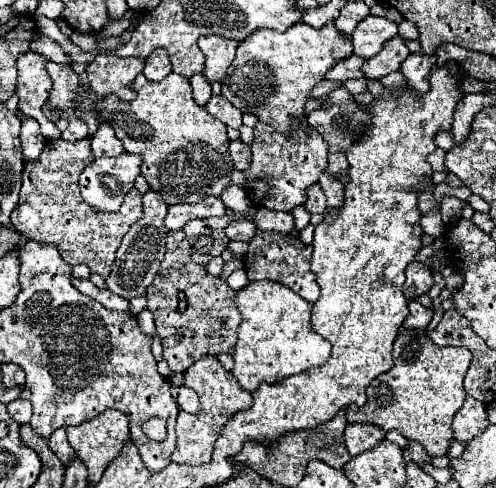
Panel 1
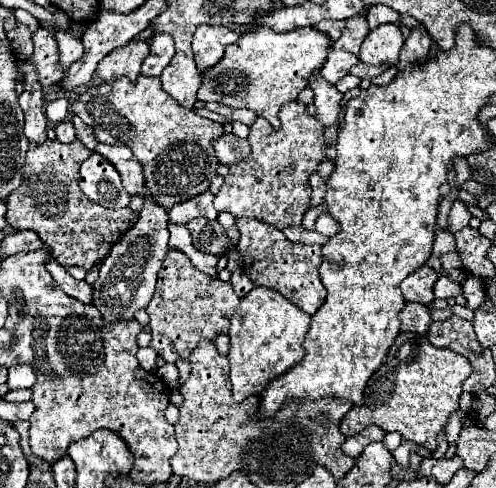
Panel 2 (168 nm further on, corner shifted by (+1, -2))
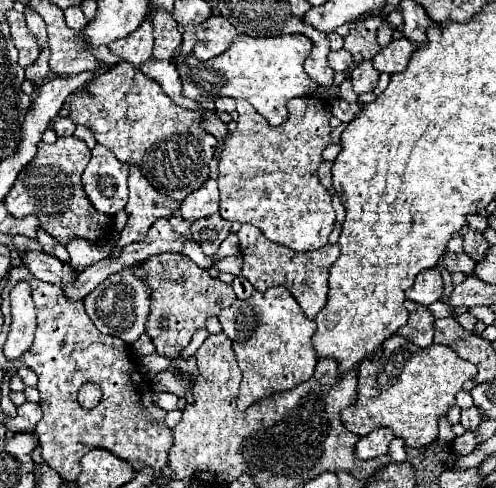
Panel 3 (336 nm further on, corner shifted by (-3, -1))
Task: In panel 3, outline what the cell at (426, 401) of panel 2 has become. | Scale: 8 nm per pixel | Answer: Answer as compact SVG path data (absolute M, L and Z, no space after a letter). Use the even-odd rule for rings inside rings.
M398 334L388 338L382 350L378 360L364 360L360 364L358 400L342 412L342 424L358 436L366 436L374 428L384 426L390 428L394 436L400 436L406 446L426 448L438 436L438 420L448 414L462 384L472 380L478 368L458 358L458 354L446 346L432 344L420 348Z

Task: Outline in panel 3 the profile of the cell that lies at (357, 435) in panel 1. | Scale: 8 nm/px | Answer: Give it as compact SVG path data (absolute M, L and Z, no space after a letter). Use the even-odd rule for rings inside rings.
M376 428L372 430L368 436L362 436L356 444L356 456L362 460L370 460L370 458L378 458L382 454L388 452L388 444L394 438L392 430L388 428Z

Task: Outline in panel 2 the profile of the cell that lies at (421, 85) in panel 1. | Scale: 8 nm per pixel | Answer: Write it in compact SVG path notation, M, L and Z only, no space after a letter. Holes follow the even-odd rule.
M412 29L410 37L406 39L400 51L400 63L396 67L404 69L408 63L422 63L428 57L430 47L432 47L430 35L424 29Z

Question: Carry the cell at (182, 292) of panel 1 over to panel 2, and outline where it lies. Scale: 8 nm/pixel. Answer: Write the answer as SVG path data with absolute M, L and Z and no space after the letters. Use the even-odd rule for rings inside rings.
M170 249L158 273L156 293L146 307L152 333L150 347L166 363L176 363L182 357L186 359L202 339L214 341L216 335L228 333L228 317L238 309L238 305L240 297L234 293L230 283L200 273L184 253Z

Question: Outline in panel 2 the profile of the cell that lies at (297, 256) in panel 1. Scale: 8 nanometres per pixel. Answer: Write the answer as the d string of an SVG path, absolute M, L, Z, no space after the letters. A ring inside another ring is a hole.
M236 219L236 227L240 231L240 241L236 249L244 257L242 271L250 277L254 285L264 285L282 293L288 301L300 307L304 313L314 315L314 311L324 303L326 289L318 277L318 267L322 263L322 247L320 245L302 245L288 241L282 231L260 223L258 219Z

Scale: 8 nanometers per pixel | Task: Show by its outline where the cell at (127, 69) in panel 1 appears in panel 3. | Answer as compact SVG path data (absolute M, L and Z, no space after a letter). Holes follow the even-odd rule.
M144 20L138 30L134 30L122 40L114 40L108 48L114 56L118 56L118 64L130 62L140 70L140 66L152 56L152 46L154 46L152 24Z

